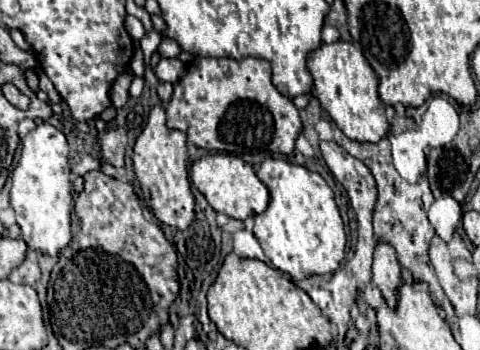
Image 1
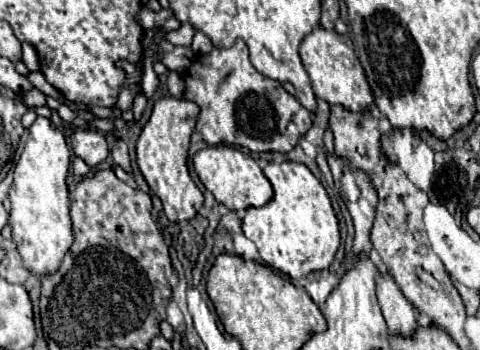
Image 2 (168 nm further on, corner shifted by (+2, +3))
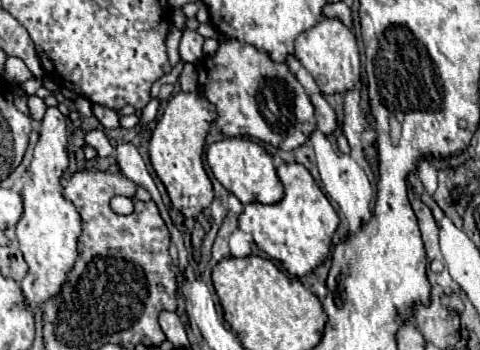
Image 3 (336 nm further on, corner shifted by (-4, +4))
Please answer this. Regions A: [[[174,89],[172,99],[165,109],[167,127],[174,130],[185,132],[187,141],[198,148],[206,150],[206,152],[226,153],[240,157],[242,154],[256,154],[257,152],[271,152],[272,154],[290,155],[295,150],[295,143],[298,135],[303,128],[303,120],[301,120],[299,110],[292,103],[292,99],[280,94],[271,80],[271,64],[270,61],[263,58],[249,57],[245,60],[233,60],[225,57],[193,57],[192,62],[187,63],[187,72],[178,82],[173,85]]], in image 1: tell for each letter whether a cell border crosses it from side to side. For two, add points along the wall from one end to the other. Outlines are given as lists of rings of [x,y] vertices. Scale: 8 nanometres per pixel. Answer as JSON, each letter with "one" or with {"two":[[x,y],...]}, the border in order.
{"A":"one"}

